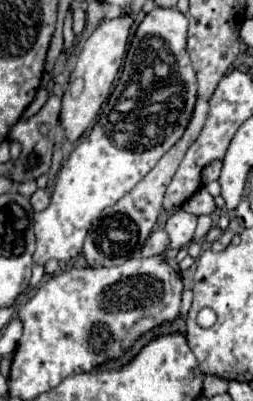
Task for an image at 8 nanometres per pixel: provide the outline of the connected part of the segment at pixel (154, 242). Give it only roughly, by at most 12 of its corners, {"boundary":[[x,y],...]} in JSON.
{"boundary":[[157,230],[145,242],[141,256],[157,256],[169,246],[165,230]]}

